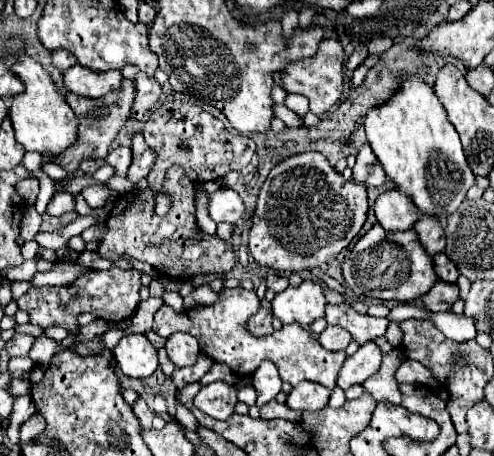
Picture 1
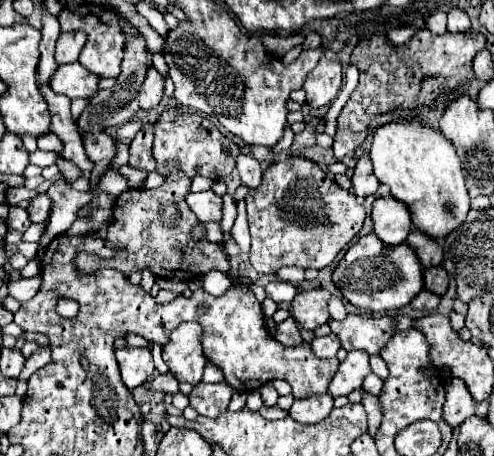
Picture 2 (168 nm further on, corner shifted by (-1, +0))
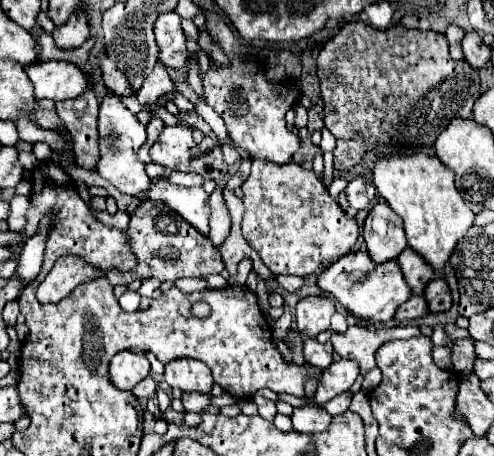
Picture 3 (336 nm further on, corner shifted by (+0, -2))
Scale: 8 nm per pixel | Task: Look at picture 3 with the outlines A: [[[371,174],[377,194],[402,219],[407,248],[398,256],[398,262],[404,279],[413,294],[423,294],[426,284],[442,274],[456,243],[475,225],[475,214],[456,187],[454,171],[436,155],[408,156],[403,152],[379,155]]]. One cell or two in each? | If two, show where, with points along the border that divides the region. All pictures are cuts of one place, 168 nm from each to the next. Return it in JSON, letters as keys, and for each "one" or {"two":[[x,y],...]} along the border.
{"A":{"two":[[407,246],[409,245],[413,248],[439,274]]}}

